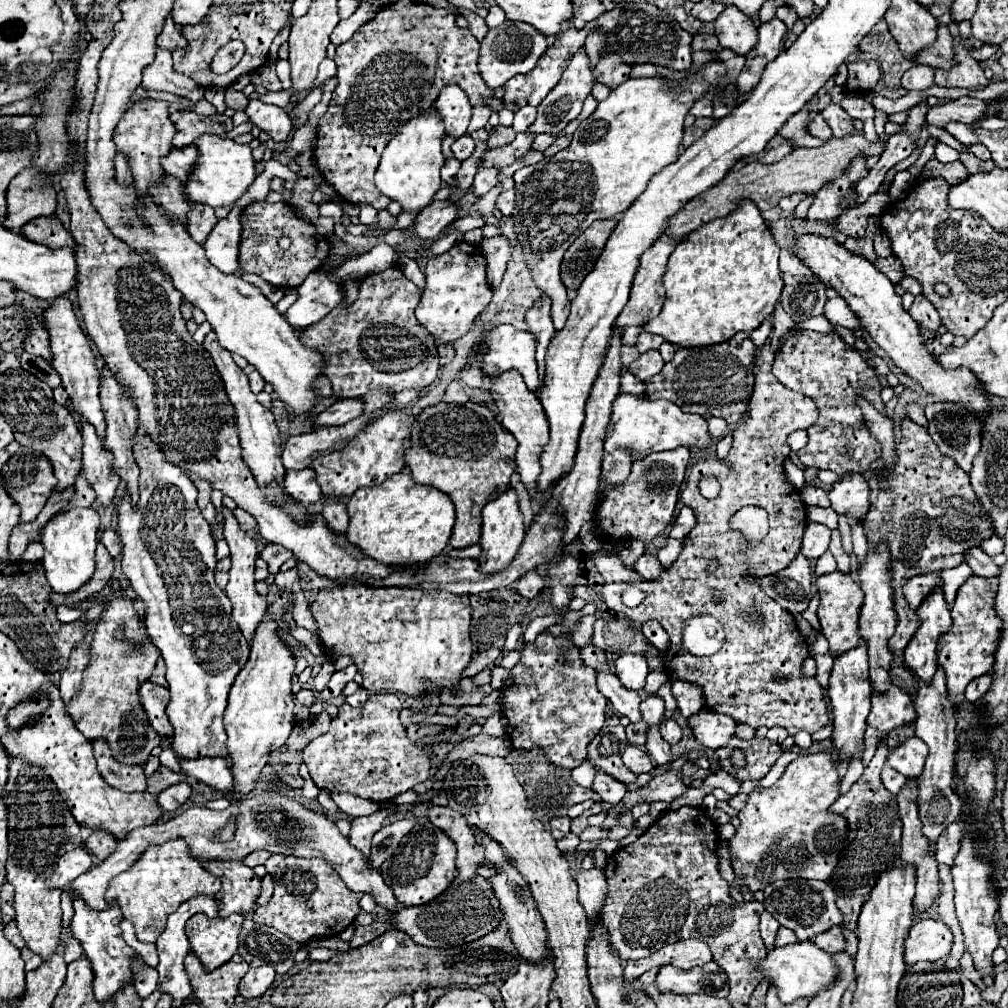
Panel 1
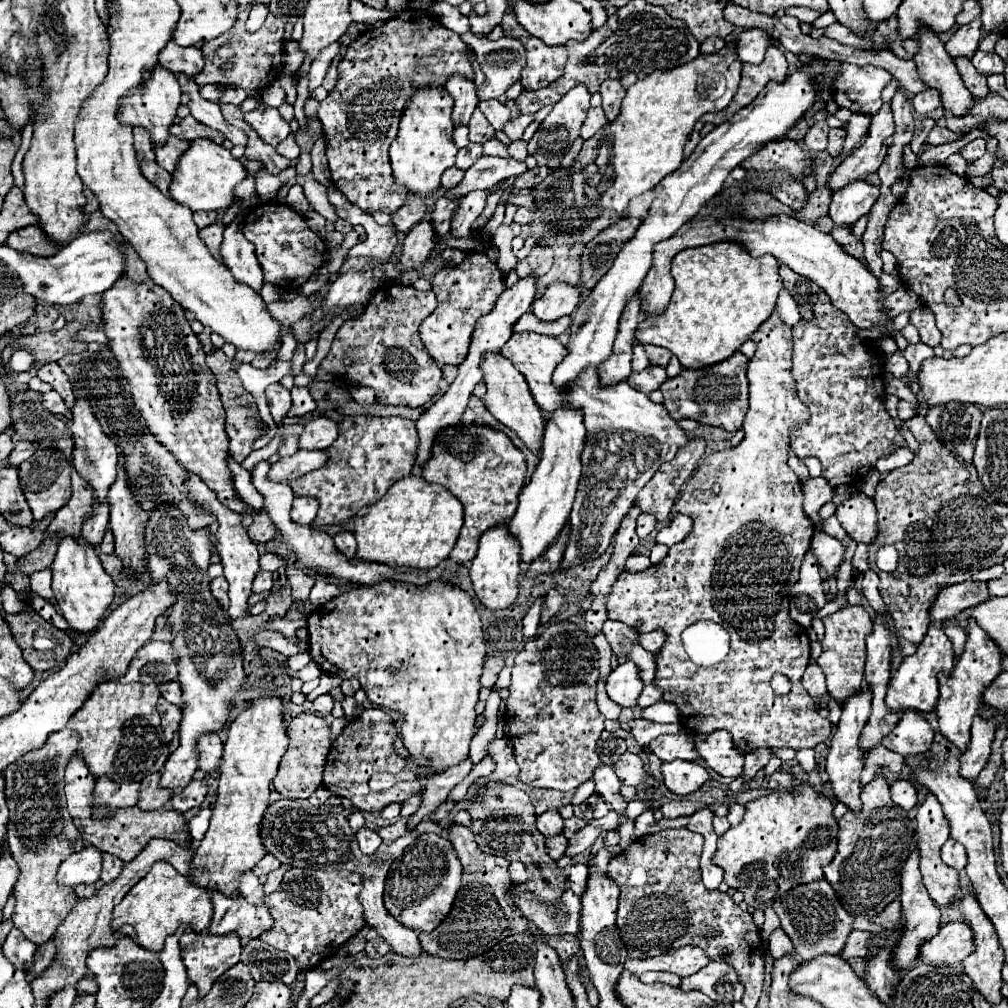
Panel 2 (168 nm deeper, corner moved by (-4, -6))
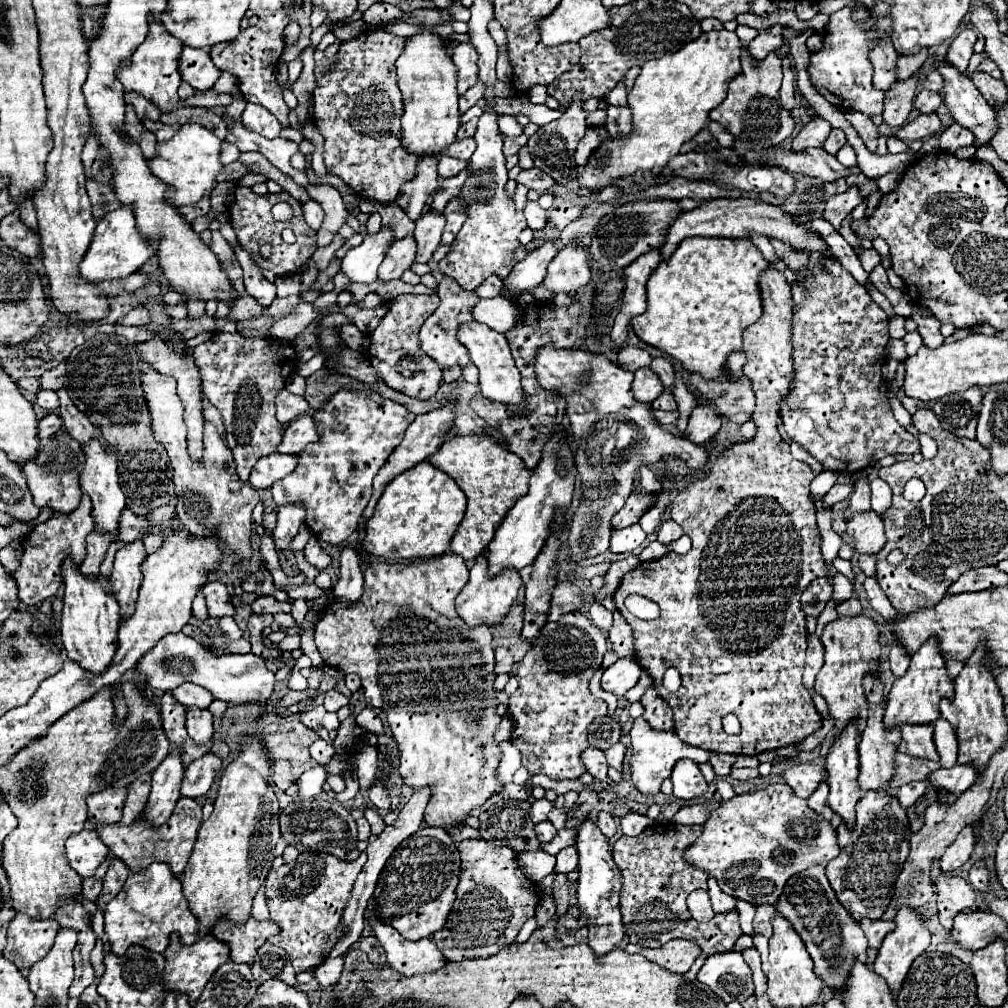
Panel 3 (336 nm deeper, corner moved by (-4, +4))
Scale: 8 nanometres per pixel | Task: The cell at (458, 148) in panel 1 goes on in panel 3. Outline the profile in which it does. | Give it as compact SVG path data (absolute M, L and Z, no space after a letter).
M468 137L468 139L462 139L462 141L454 141L454 145L450 145L450 149L446 149L446 155L468 161L472 157L474 149L476 149L476 141L472 137Z

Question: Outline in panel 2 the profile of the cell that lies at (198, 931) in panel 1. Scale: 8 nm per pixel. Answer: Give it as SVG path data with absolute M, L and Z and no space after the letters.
M186 931L180 937L180 947L188 969L188 981L198 987L200 995L206 995L214 981L240 961L238 935Z

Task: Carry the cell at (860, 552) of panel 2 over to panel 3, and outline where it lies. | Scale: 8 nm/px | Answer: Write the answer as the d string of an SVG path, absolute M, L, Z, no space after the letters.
M860 555L860 569L866 577L874 577L876 573L876 555Z

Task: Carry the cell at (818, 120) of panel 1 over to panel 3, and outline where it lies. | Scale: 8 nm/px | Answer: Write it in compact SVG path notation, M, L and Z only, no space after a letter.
M816 117L814 121L806 123L804 129L794 137L792 151L804 151L804 149L810 149L810 147L822 147L822 143L830 135L830 131L832 131L830 123L824 121L822 117Z

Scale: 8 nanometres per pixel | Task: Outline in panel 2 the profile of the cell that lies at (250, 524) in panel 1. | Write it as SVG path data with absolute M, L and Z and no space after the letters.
M260 513L260 515L252 521L252 525L248 527L248 535L250 535L250 539L252 539L254 543L268 543L270 539L276 537L276 527L274 527L274 523L268 519L266 513Z

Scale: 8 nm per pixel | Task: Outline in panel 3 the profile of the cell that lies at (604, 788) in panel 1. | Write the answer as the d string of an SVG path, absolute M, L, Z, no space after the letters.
M588 747L584 753L582 753L582 761L586 765L586 769L596 777L596 779L606 779L606 771L608 771L608 763L606 763L606 757L604 757L604 751L600 749L594 749L594 747Z

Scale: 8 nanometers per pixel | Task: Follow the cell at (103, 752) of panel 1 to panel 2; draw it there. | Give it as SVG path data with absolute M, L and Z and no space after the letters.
M100 775L96 779L96 805L100 807L102 803L116 809L116 807L132 807L138 803L138 783L128 781L128 783L114 783L108 779L108 775Z

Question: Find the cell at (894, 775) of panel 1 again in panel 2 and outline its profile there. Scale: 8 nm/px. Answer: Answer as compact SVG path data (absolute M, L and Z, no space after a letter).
M896 779L890 785L890 793L892 793L892 801L896 805L900 805L902 809L906 809L906 811L910 811L916 805L916 801L918 801L914 785L910 781L906 781L906 779Z

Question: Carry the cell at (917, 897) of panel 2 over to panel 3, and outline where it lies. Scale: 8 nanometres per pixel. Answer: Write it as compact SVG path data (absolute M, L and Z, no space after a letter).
M902 907L898 911L894 923L896 923L896 929L886 935L872 969L874 969L874 973L878 973L880 977L886 979L886 983L888 983L892 993L898 993L898 989L902 987L902 981L904 981L904 977L906 977L906 973L910 969L910 965L914 963L914 959L918 955L922 955L926 951L926 947L930 945L930 933L928 933L928 929L924 925L926 919L918 911L908 909L908 907Z

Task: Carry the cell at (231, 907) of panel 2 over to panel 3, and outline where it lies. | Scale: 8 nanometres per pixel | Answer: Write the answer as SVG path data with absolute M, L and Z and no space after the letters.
M254 917L248 919L246 925L232 925L230 921L220 921L214 931L218 941L230 947L230 959L234 963L252 965L256 951L266 943L270 935L278 935L278 925L274 921L256 921Z

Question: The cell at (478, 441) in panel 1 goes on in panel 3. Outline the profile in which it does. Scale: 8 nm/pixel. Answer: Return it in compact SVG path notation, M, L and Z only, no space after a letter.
M456 435L450 441L446 441L428 461L434 467L446 471L468 497L466 515L452 537L450 551L464 559L476 559L486 551L496 527L500 525L500 519L504 519L508 509L514 507L514 503L526 495L530 469L526 469L524 461L518 455L500 447L486 435Z

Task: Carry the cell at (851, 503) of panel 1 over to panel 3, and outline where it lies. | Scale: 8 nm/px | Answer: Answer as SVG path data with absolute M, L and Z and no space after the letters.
M866 511L856 515L852 521L846 523L846 533L858 553L874 555L886 545L884 523L874 511Z

